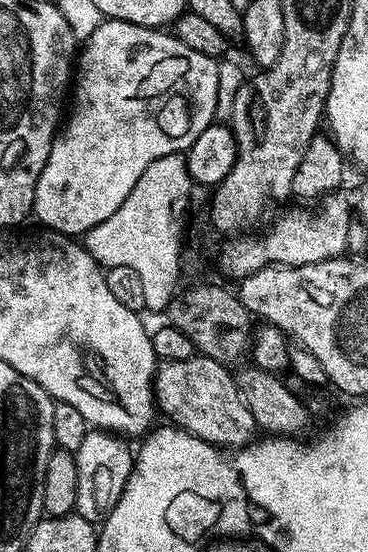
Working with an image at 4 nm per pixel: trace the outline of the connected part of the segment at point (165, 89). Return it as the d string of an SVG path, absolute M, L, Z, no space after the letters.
M115 18L103 20L90 38L87 38L81 47L80 53L76 58L76 81L72 86L72 106L74 102L74 111L69 111L68 117L64 122L64 129L55 137L48 160L40 172L40 180L36 184L36 196L34 197L35 219L39 218L45 229L52 230L56 234L65 234L67 236L84 236L96 224L108 220L120 204L124 204L124 199L128 197L128 192L132 192L136 180L140 180L140 172L152 164L152 160L160 160L160 156L169 154L182 154L189 150L190 146L215 121L214 113L216 112L216 76L218 75L218 62L213 58L204 56L204 52L195 52L193 48L188 48L180 39L175 38L173 33L163 32L158 28L149 26L137 26L124 20Z

